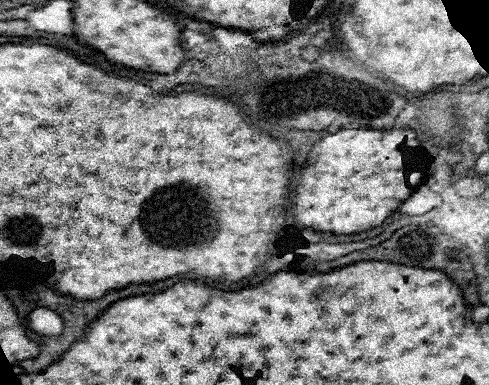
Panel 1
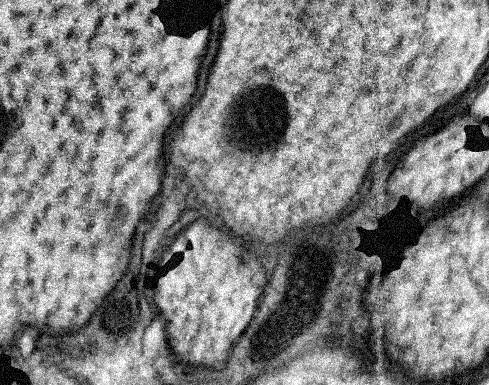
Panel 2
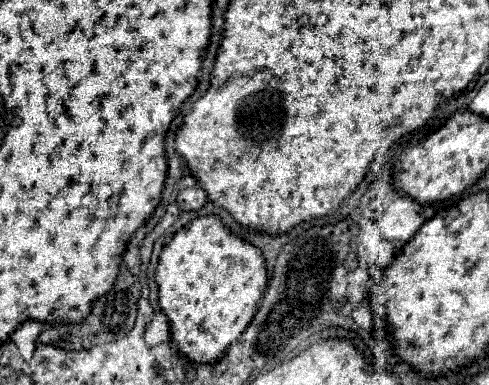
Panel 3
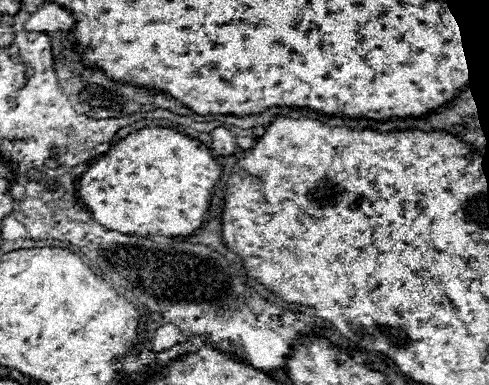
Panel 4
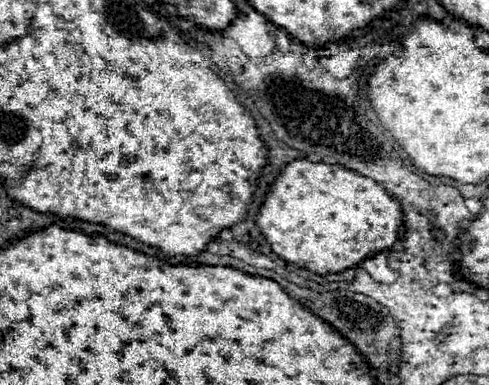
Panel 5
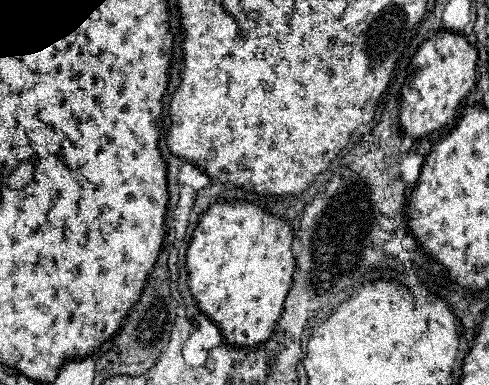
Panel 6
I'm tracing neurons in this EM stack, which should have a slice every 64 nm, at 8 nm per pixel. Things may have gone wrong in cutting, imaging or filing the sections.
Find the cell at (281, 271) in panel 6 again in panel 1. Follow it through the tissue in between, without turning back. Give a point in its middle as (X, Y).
(352, 180)

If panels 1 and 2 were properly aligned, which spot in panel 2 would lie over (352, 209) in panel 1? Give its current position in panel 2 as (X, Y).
(179, 279)

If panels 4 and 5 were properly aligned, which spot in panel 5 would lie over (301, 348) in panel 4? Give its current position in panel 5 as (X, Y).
(221, 29)

